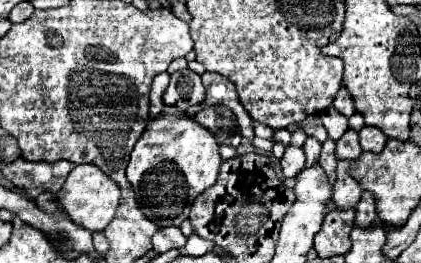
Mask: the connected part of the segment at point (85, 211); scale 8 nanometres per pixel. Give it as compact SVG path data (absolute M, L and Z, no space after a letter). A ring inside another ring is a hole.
M89 163L75 165L73 171L69 173L65 185L57 193L57 201L59 201L61 209L69 215L69 219L79 227L89 229L91 233L103 231L107 227L107 223L115 215L115 209L119 205L119 197L121 197L119 187L115 187L115 183L111 183L111 179L107 179L107 175L103 175L103 171L99 171L99 167L89 165Z

